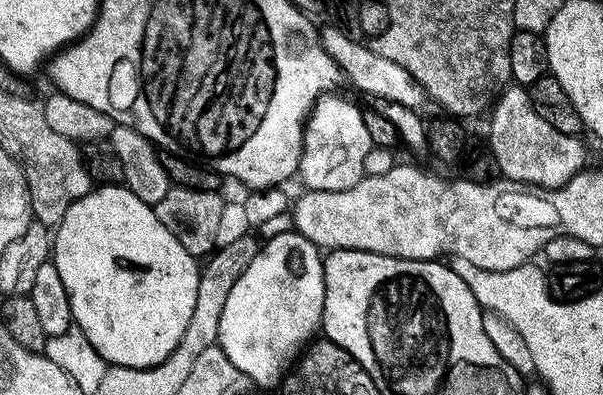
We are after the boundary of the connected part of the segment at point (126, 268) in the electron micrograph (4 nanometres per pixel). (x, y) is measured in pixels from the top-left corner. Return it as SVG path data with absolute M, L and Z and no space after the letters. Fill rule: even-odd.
M101 184L90 190L87 196L75 200L71 208L67 208L67 216L63 216L60 226L56 227L52 240L51 261L59 270L59 277L63 280L67 296L70 298L76 329L81 330L83 336L87 336L87 340L91 340L95 352L99 352L99 356L103 356L109 366L151 368L167 360L167 356L175 352L179 340L183 340L183 332L187 332L187 324L191 324L195 292L199 288L199 262L187 252L187 248L183 248L183 244L179 244L179 240L175 240L175 236L171 236L171 232L167 232L167 228L163 228L163 224L159 224L159 216L154 207L143 204L143 200L139 200L139 196L135 196L135 192L131 192L124 184Z

